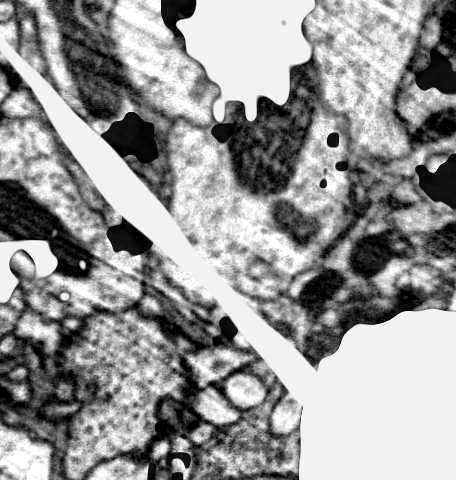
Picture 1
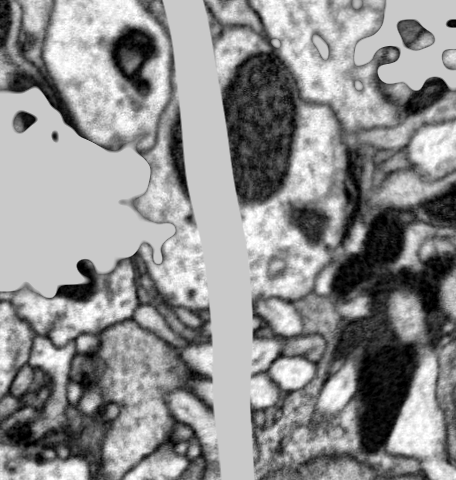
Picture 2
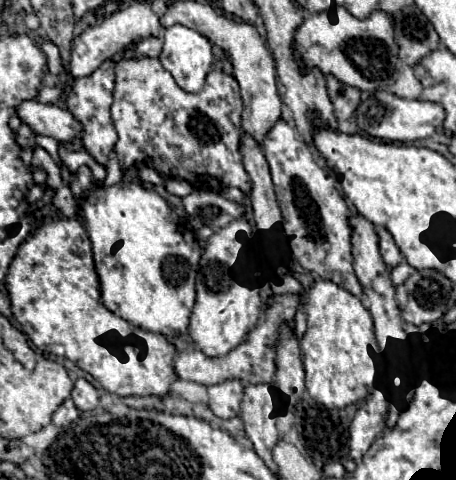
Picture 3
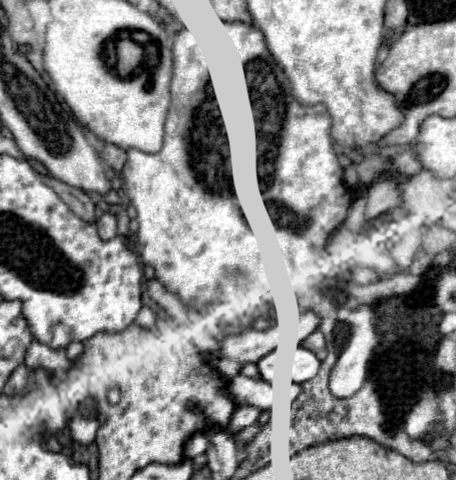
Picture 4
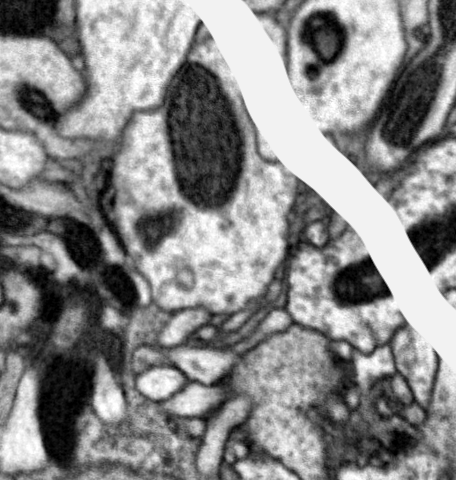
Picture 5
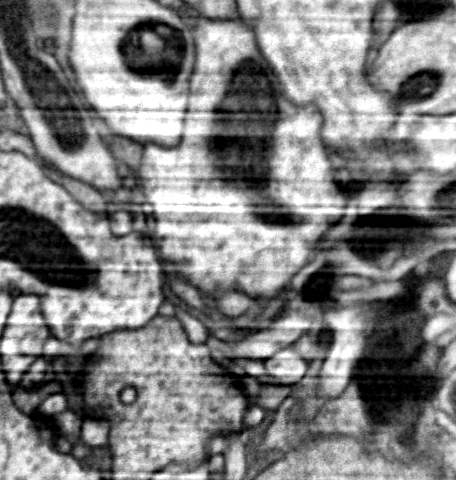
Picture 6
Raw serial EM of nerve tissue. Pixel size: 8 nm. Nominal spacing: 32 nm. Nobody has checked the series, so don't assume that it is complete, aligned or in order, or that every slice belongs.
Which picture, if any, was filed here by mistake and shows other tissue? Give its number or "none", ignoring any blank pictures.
3

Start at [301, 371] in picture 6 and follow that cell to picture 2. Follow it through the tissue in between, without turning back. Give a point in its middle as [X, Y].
[291, 375]

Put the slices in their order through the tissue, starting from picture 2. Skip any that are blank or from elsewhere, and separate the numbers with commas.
2, 5, 1, 4, 6

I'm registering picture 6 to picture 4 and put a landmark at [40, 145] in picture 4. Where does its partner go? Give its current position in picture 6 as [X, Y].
[53, 141]

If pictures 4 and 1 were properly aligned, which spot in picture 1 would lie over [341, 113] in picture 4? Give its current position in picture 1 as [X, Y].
[360, 129]

